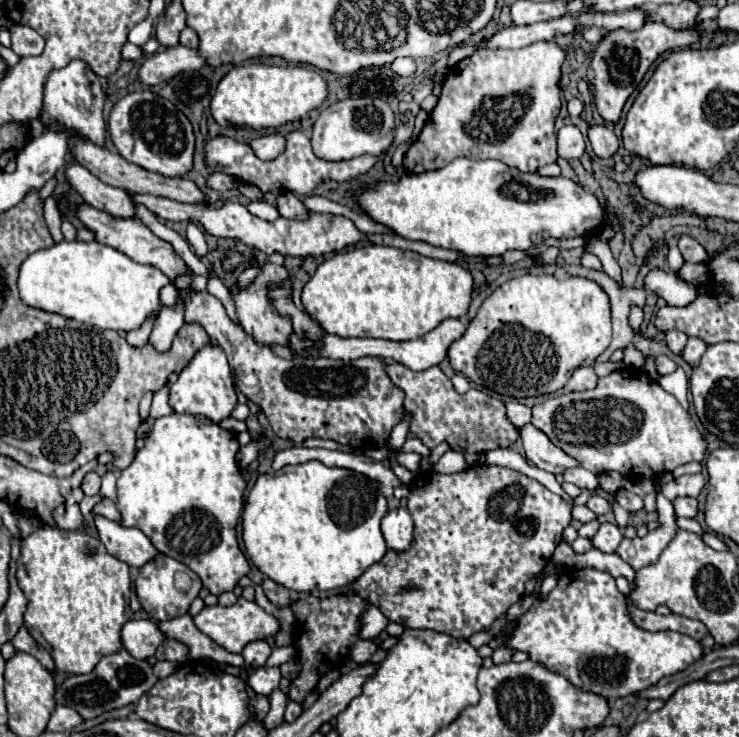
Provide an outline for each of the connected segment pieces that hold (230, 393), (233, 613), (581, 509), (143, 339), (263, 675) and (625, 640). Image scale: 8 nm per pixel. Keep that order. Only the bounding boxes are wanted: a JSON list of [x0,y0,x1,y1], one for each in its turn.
[[170,350,236,422],[194,598,280,652],[572,505,596,523],[126,320,154,348],[248,666,282,696],[508,568,704,700]]

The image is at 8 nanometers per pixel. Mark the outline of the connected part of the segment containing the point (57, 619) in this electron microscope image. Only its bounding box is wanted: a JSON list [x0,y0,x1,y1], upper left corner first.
[16,526,132,674]

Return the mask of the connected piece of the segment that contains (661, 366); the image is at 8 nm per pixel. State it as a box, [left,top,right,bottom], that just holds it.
[656,356,678,374]

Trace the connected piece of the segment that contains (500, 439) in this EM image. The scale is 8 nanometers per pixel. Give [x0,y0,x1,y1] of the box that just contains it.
[386,362,518,454]

